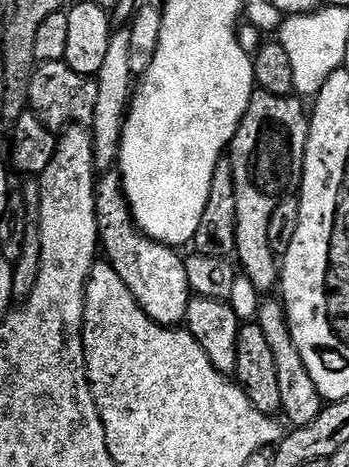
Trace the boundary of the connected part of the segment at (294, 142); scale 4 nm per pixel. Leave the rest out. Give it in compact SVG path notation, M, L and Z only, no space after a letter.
M254 92L249 109L233 137L231 160L235 175L235 203L237 204L236 264L240 272L262 295L278 288L281 280L279 257L268 243L272 216L285 197L300 186L305 170L305 148L309 138L307 109L296 96L280 97Z

